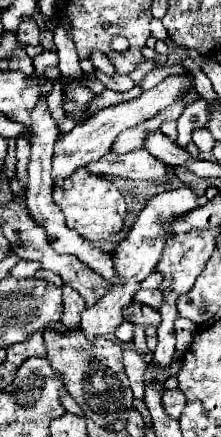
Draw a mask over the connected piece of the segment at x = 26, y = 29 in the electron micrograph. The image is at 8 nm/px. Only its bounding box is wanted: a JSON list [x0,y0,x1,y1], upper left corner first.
[16,18,40,46]

